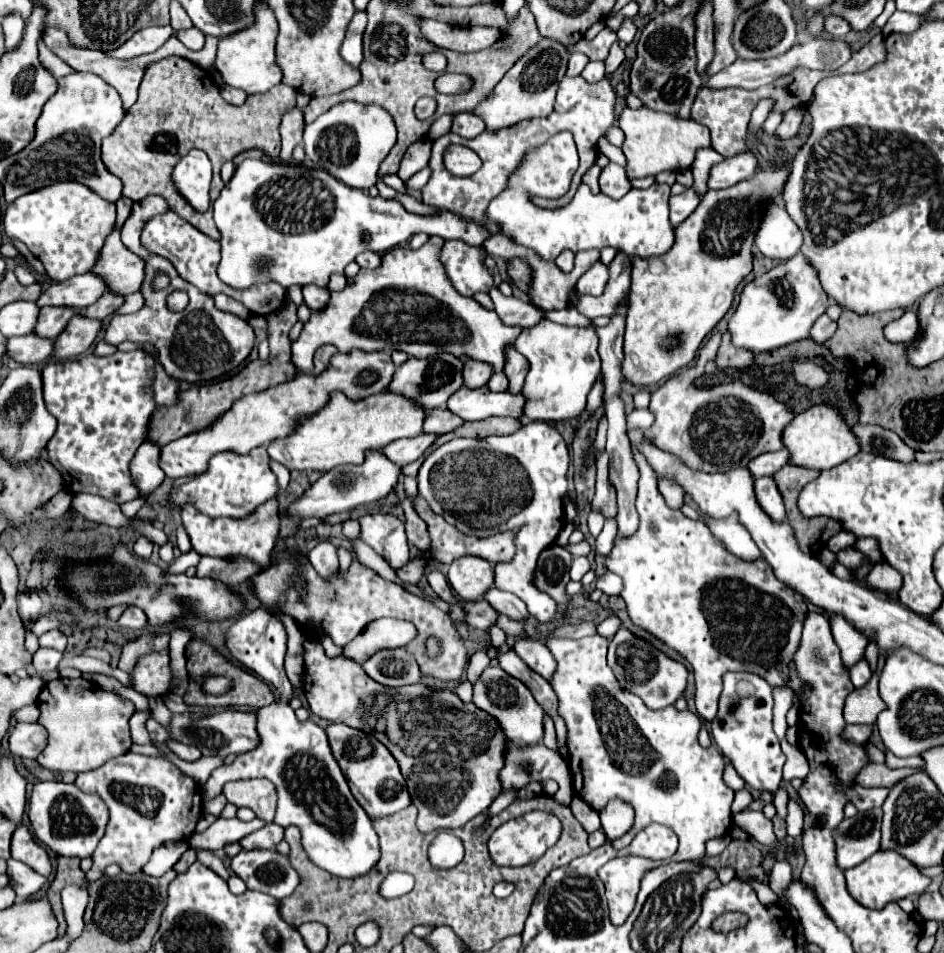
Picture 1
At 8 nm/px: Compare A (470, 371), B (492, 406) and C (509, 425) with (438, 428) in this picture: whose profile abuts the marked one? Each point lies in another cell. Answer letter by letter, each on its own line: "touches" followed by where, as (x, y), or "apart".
A: apart
B: touches (455, 414)
C: touches (451, 430)

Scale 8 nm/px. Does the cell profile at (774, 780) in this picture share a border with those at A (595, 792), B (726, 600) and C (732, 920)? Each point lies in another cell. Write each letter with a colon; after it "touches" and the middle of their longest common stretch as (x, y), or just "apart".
A: touches (721, 753)
B: touches (737, 671)
C: apart

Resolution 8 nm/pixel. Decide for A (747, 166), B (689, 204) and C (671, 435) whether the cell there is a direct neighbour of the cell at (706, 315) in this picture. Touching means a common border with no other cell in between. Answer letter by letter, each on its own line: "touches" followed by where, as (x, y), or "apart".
A: touches (732, 185)
B: touches (690, 213)
C: touches (665, 380)

